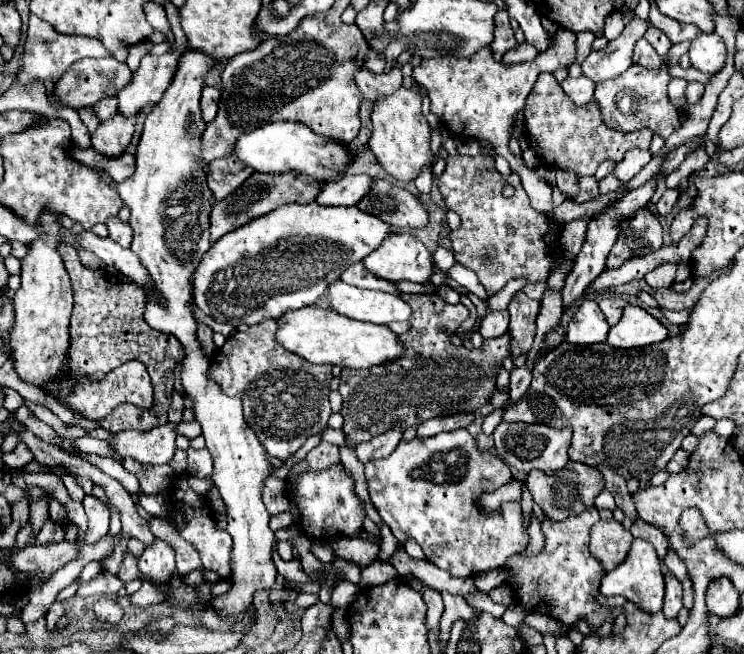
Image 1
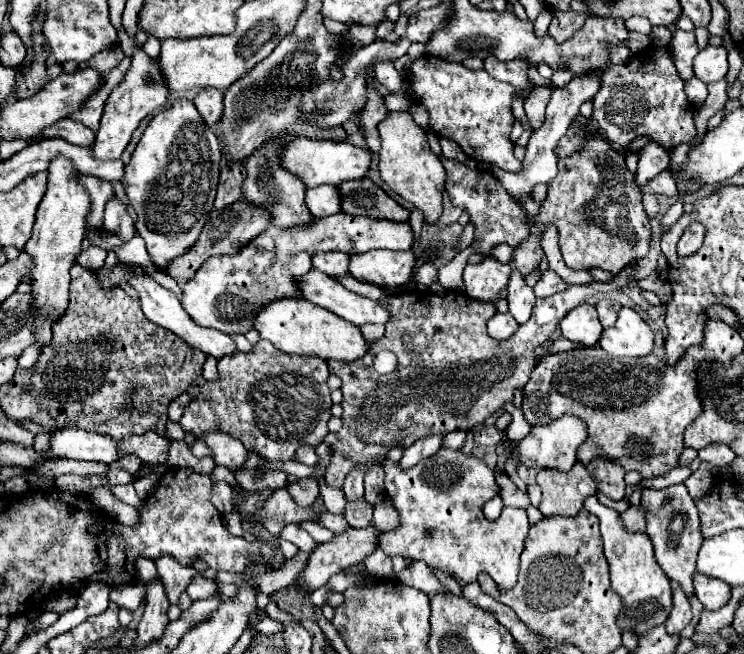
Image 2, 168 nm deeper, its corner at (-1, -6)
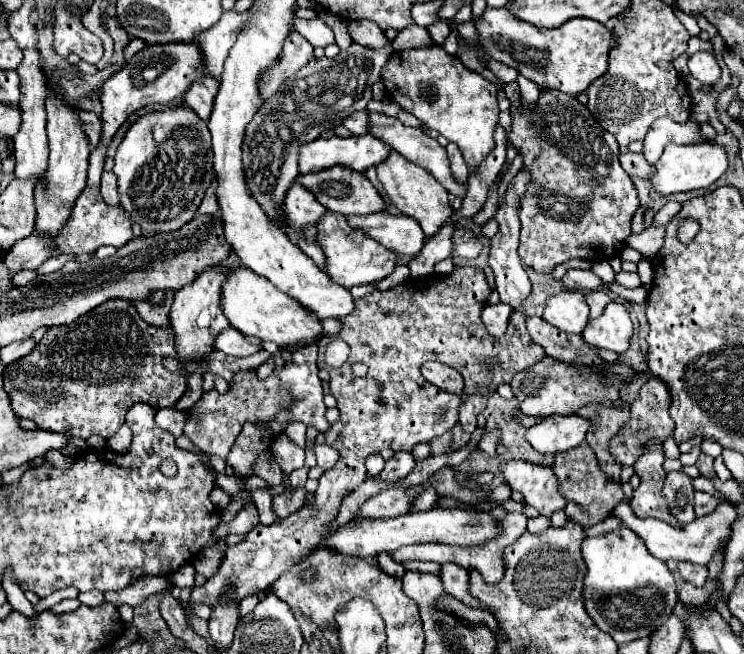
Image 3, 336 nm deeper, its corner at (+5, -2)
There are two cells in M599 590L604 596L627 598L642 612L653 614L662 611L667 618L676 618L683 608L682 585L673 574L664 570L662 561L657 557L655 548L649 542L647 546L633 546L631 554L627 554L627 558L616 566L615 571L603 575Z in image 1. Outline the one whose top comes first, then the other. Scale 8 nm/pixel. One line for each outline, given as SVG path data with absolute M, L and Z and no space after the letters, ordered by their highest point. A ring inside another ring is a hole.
M647 542L647 546L633 546L631 554L616 566L615 571L605 573L600 583L600 592L604 596L623 596L630 603L637 605L642 612L653 614L662 611L664 599L663 563L657 557L655 548Z
M663 570L663 573L665 586L662 612L667 618L676 618L683 608L682 585L669 571Z

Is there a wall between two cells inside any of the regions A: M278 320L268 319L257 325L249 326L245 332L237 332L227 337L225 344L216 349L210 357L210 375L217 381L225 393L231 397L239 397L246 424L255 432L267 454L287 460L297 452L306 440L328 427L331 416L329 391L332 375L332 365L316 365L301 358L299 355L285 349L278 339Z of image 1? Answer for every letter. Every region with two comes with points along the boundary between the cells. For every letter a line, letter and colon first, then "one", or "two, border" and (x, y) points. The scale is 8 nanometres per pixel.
A: one

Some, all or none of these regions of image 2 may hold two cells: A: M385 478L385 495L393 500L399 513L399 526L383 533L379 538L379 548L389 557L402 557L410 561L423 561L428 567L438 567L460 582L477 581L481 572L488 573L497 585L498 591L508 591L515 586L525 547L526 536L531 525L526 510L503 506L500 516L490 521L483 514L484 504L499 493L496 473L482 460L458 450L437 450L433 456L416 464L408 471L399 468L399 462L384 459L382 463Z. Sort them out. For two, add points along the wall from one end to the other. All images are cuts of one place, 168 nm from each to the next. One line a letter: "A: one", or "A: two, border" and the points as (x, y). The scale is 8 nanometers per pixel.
A: one

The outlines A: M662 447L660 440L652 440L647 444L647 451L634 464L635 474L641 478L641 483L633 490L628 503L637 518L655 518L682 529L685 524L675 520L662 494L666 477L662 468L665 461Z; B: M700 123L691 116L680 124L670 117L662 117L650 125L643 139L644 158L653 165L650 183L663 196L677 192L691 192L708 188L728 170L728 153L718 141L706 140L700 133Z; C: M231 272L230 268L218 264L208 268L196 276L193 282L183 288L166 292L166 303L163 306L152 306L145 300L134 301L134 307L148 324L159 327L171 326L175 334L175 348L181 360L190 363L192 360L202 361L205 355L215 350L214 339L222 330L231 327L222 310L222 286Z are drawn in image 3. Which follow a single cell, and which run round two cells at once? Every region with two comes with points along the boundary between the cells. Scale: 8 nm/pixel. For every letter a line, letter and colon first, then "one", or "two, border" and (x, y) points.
A: one
B: two, border (705, 140), (684, 144), (669, 143), (662, 150), (659, 158), (653, 165)
C: two, border (174, 291), (168, 313), (169, 324)

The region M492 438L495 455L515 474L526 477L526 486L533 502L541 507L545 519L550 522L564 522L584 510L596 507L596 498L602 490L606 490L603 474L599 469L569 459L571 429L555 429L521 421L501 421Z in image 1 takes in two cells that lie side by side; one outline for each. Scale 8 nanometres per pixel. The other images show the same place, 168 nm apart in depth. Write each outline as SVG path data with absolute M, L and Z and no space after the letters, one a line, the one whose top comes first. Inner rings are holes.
M501 421L501 424L495 428L492 438L494 439L492 450L495 455L519 476L526 477L535 470L542 474L554 474L556 470L566 466L569 461L571 429L555 429L543 424L526 424L521 421Z
M567 461L567 465L556 470L554 474L542 474L540 471L532 471L526 476L526 486L533 498L533 502L541 507L545 519L550 522L564 522L567 518L578 516L590 508L596 507L596 498L602 490L606 490L603 474L594 466L587 466L587 464Z

